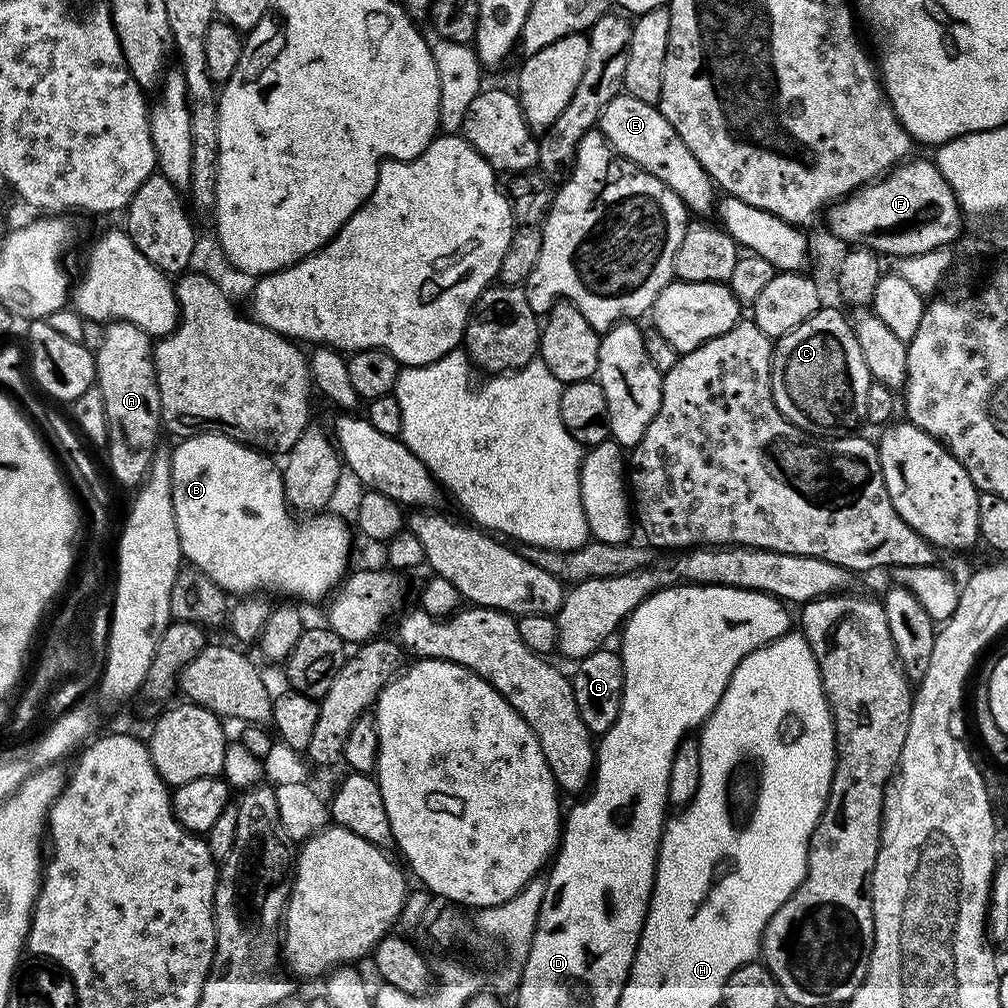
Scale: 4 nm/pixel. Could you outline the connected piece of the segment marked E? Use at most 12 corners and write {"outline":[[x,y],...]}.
{"outline":[[627,94],[598,130],[617,156],[654,174],[689,213],[716,185],[657,105]]}

